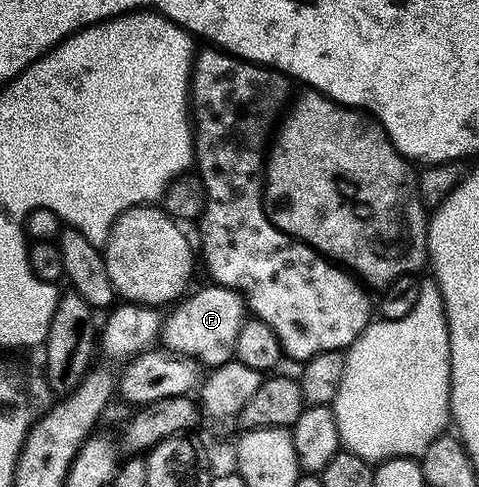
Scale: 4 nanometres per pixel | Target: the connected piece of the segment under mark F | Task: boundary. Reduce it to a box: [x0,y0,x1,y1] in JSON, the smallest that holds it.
[159,284,246,368]

